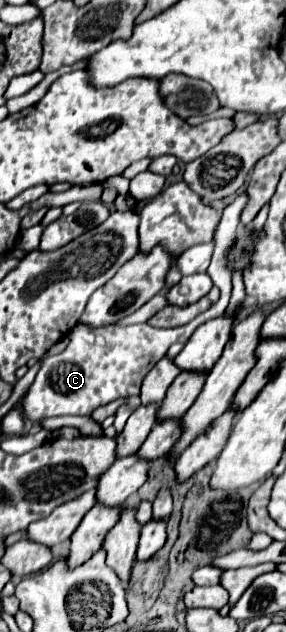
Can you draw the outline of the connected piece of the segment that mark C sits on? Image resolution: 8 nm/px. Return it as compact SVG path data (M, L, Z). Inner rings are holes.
M240 192L232 204L228 204L224 208L222 220L216 226L216 250L214 250L214 258L208 266L208 274L214 280L214 284L220 288L222 298L204 314L200 314L196 320L184 324L184 326L176 326L176 328L168 328L168 330L160 330L160 328L152 328L148 324L134 324L134 326L102 326L102 328L94 328L94 326L82 326L78 324L72 332L70 332L70 342L66 346L64 352L50 356L42 362L40 372L36 374L36 380L32 382L26 398L24 398L24 412L26 418L32 424L40 424L40 420L44 418L52 418L52 416L86 416L92 414L96 408L110 404L112 400L118 398L126 398L126 396L138 396L140 394L140 384L142 378L156 366L158 360L162 360L168 352L168 348L176 342L186 344L188 338L192 336L192 332L212 320L224 314L228 300L230 300L230 290L232 290L232 274L228 270L228 262L224 258L224 254L228 252L228 246L232 246L234 242L234 228L240 226L240 214L244 210L248 202L248 194Z

